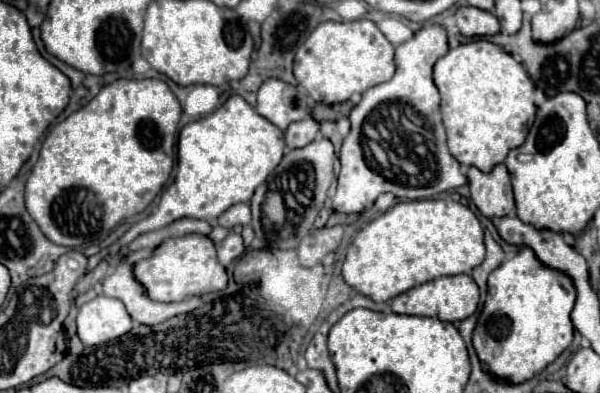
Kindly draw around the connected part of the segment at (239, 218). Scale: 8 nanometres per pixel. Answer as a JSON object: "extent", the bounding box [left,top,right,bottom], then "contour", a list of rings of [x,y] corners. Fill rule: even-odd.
{"extent":[218,203,250,227],"contour":[[[238,203],[232,205],[228,211],[224,211],[218,217],[218,225],[222,227],[234,227],[234,225],[248,225],[250,223],[250,205],[248,203]]]}

